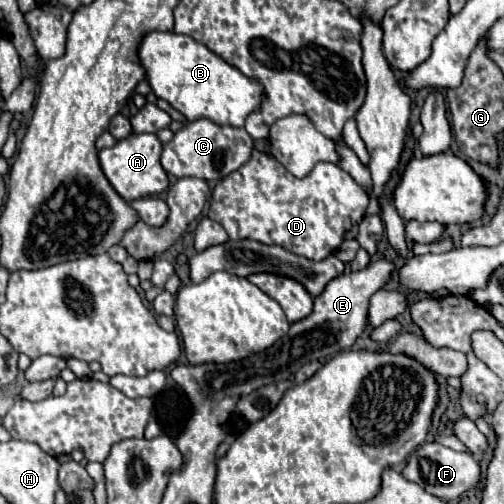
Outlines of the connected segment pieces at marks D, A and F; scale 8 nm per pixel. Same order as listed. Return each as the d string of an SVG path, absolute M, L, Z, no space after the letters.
M253 150L249 162L245 162L237 172L229 174L213 188L211 208L207 216L219 222L227 230L231 240L249 238L261 244L283 246L285 250L297 252L299 256L311 260L325 260L341 246L343 240L357 236L357 228L365 216L367 204L369 204L369 196L361 190L361 186L333 162L319 162L309 176L295 178L273 156Z
M129 134L127 138L119 140L115 146L111 148L103 148L99 152L99 162L101 168L107 176L107 180L111 182L111 186L119 192L119 196L127 202L133 202L137 198L145 198L145 196L157 196L163 190L167 190L169 186L169 178L167 172L163 170L159 156L161 156L163 144L159 142L157 134Z
M427 442L409 456L407 466L403 468L403 476L443 500L455 500L463 492L477 488L479 478L481 478L481 466L467 452L455 452L439 442Z

